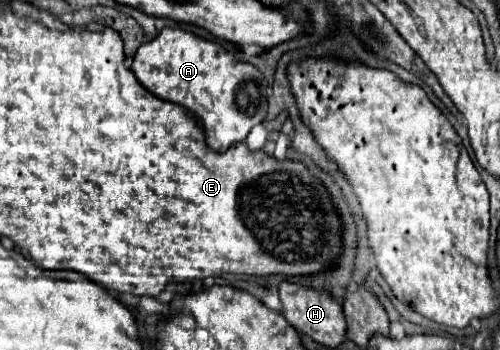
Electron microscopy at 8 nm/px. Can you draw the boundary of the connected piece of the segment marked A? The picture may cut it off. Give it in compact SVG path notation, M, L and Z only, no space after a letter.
M164 27L158 33L158 37L140 45L140 49L134 55L132 71L134 71L136 79L158 99L182 105L182 107L190 109L192 113L200 115L200 119L204 121L204 127L206 127L206 139L218 151L228 149L236 141L244 141L246 135L250 133L250 129L258 123L262 123L266 117L268 101L266 101L266 93L264 93L264 89L266 89L264 83L268 83L268 81L264 79L264 75L254 65L236 61L236 57L232 53L224 51L220 45L200 39L194 33L188 33L180 27Z

